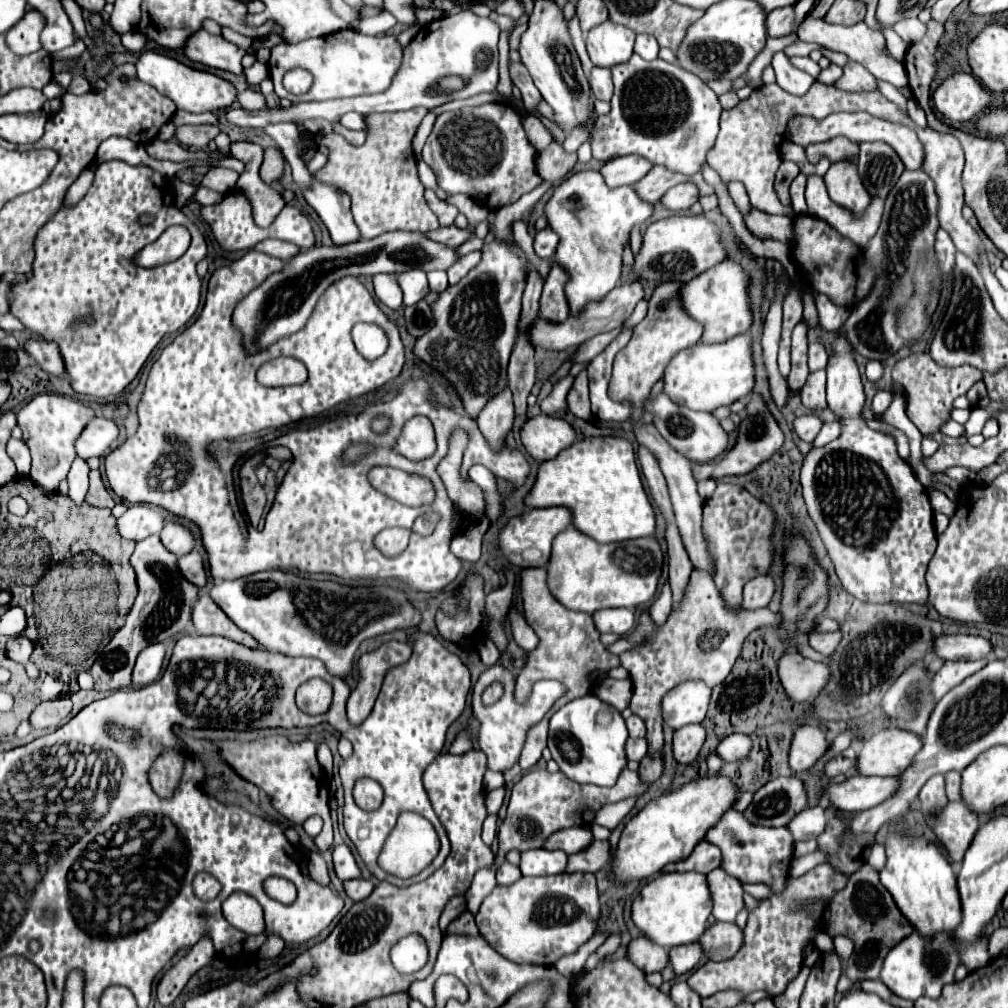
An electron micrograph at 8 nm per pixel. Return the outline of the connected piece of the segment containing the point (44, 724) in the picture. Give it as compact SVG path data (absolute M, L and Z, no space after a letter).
M70 699L40 703L34 709L34 713L30 715L32 729L40 731L40 729L48 729L48 727L58 727L62 723L62 717L66 717L70 709L72 709L72 701Z

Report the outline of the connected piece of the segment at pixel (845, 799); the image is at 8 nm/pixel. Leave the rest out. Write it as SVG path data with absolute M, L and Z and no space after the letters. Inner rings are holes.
M852 775L838 785L826 789L830 805L840 811L866 811L888 801L900 789L898 777L864 777Z

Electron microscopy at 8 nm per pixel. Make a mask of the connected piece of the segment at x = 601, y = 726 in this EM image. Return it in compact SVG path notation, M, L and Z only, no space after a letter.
M594 695L574 699L550 717L548 749L552 753L552 759L558 763L560 771L576 783L612 787L628 763L628 757L624 753L626 739L628 729L620 711L596 699Z

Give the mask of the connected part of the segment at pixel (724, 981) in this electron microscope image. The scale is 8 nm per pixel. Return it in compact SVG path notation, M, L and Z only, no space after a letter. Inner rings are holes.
M828 863L814 867L802 877L792 877L792 885L788 885L788 891L784 891L784 895L770 895L758 905L758 909L748 915L748 923L744 927L744 947L728 961L708 961L698 967L690 975L688 985L702 999L724 989L740 989L744 993L764 989L774 997L780 995L786 989L788 981L798 975L802 967L804 949L812 945L816 933L822 931L820 923L808 911L804 911L802 905L814 899L820 899L820 903L828 905L836 891L842 891L846 883L848 877Z

